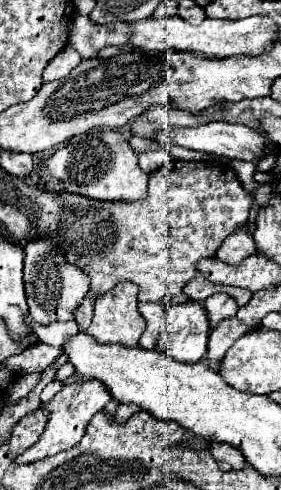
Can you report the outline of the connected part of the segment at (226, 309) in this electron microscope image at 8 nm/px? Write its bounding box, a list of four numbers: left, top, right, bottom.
[204,293,238,329]

